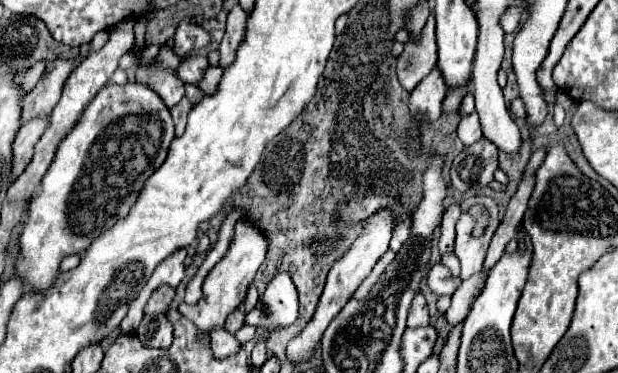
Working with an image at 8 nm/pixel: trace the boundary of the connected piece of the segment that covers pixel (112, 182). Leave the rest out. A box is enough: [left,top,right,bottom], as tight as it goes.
[17,85,175,291]

